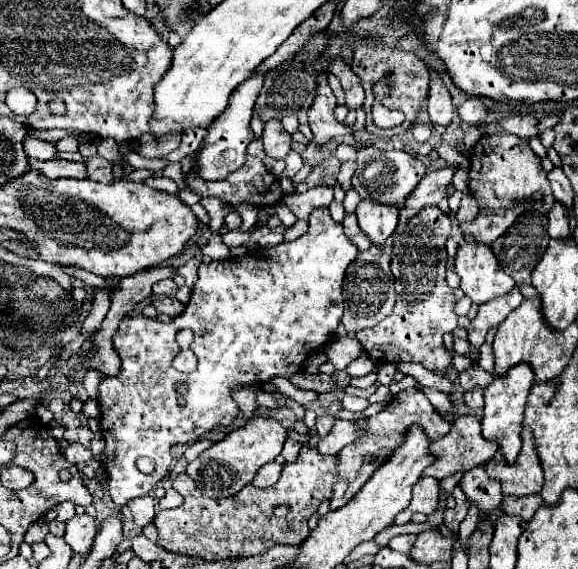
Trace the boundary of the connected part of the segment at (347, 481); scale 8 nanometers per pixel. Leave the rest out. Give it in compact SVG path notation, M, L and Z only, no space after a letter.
M410 387L406 391L400 391L398 395L394 395L394 399L386 405L386 409L372 417L370 423L366 425L364 421L358 421L364 429L362 437L354 443L348 443L340 453L338 453L338 481L334 485L332 491L332 499L330 499L330 511L340 509L342 505L346 505L360 489L362 485L374 475L374 471L386 463L386 459L394 453L394 449L398 449L404 443L404 435L408 433L408 429L412 425L422 427L428 433L430 441L440 439L442 435L446 435L450 431L450 425L442 419L442 415L438 415L438 411L432 407L432 403L426 399L426 395L422 391L418 391L416 387Z

